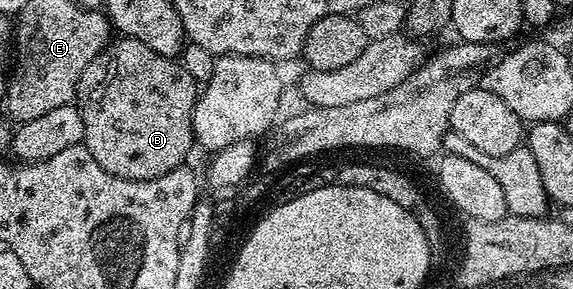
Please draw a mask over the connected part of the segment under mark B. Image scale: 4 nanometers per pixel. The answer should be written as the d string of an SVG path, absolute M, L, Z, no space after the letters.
M120 36L113 39L96 55L94 62L90 62L90 66L86 66L86 70L82 70L82 78L78 78L74 103L82 114L84 148L90 150L94 162L98 162L98 166L102 166L102 170L106 170L118 178L126 178L127 180L153 180L154 178L162 178L162 174L170 174L174 169L181 167L187 161L184 159L187 158L188 151L194 148L192 115L194 114L197 95L197 82L194 78L190 78L190 74L186 74L186 70L180 64L179 59L158 54L156 51L150 50L150 46L146 46L129 36Z

